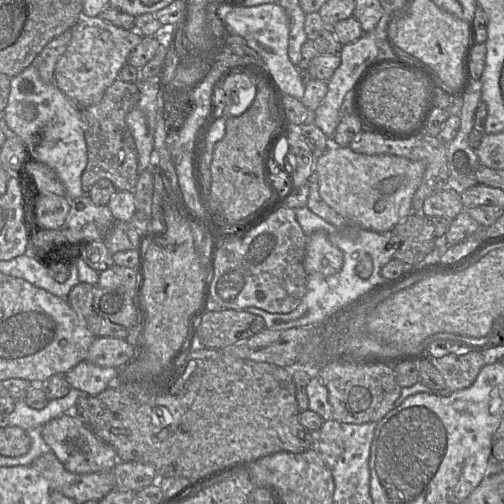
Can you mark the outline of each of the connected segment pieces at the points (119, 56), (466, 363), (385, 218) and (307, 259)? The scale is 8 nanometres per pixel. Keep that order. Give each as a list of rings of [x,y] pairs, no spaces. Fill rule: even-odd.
[[[83,16],[71,29],[72,38],[66,51],[58,59],[54,71],[55,85],[80,108],[88,108],[99,103],[105,90],[117,79],[118,72],[127,63],[130,52],[142,41],[143,35],[138,34],[134,26],[131,30],[126,30],[105,21],[99,16]]]
[[[476,351],[453,352],[443,357],[429,355],[427,360],[441,374],[445,386],[454,392],[473,384],[479,371],[485,365],[485,354]]]
[[[350,147],[327,150],[316,159],[322,200],[350,223],[378,233],[389,232],[412,213],[412,200],[425,164],[395,155],[366,155]]]
[[[314,232],[306,237],[303,265],[307,275],[333,276],[343,266],[343,252],[330,242],[325,232]]]

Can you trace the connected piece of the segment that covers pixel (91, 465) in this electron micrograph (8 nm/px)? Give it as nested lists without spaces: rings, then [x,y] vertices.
[[[67,412],[46,422],[41,427],[41,435],[64,467],[76,474],[113,470],[119,462],[115,450],[101,440],[74,412]]]

